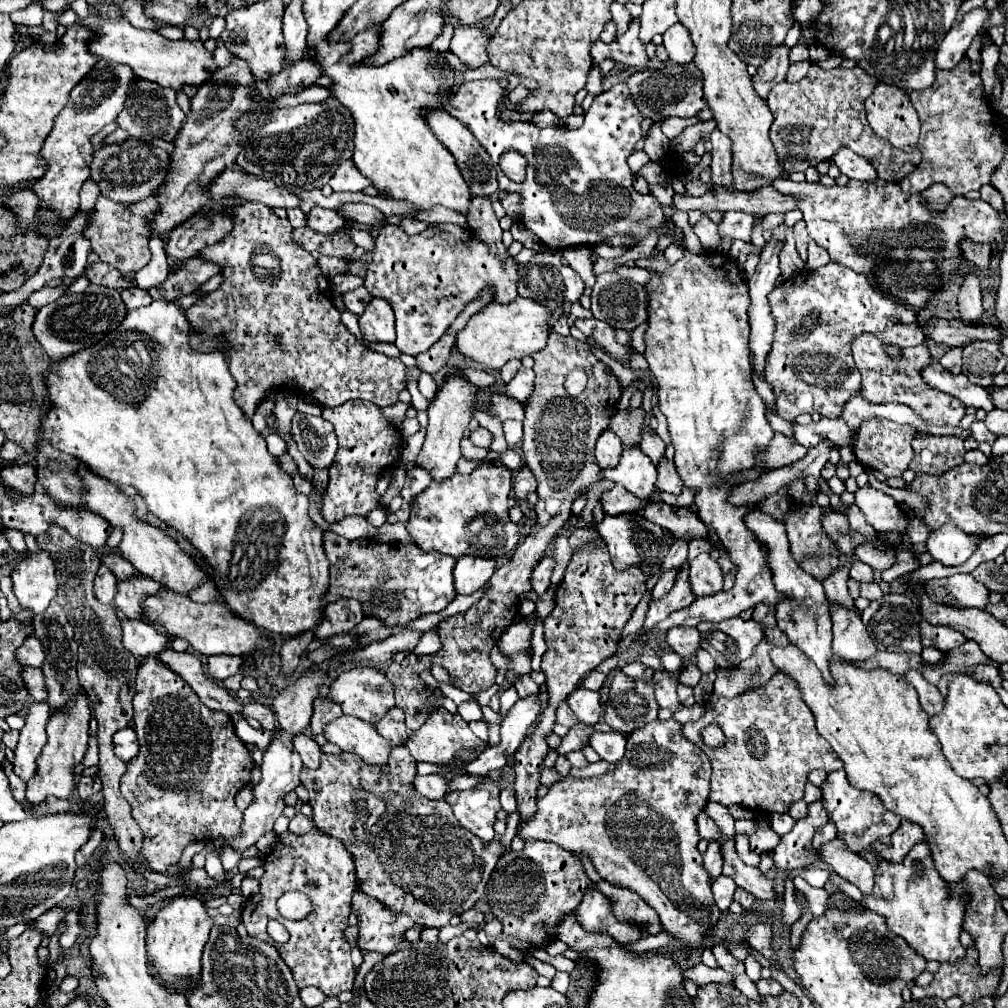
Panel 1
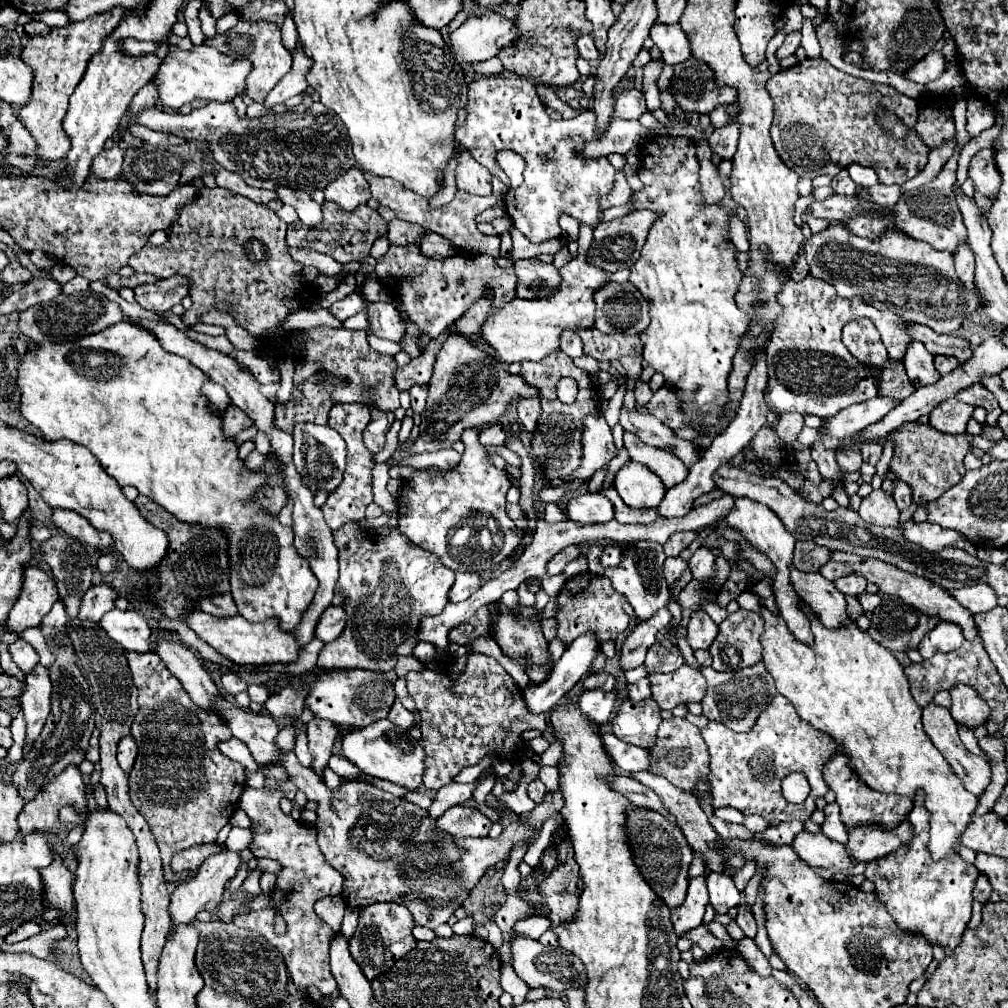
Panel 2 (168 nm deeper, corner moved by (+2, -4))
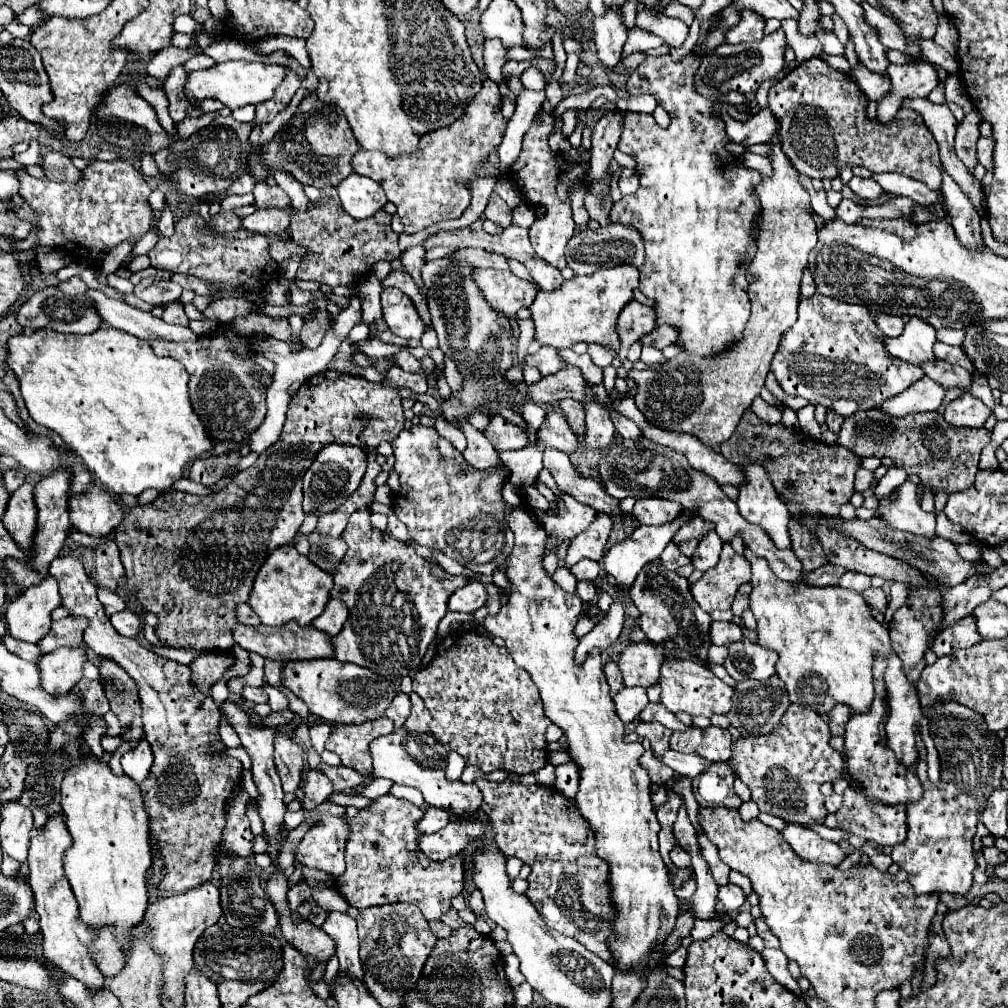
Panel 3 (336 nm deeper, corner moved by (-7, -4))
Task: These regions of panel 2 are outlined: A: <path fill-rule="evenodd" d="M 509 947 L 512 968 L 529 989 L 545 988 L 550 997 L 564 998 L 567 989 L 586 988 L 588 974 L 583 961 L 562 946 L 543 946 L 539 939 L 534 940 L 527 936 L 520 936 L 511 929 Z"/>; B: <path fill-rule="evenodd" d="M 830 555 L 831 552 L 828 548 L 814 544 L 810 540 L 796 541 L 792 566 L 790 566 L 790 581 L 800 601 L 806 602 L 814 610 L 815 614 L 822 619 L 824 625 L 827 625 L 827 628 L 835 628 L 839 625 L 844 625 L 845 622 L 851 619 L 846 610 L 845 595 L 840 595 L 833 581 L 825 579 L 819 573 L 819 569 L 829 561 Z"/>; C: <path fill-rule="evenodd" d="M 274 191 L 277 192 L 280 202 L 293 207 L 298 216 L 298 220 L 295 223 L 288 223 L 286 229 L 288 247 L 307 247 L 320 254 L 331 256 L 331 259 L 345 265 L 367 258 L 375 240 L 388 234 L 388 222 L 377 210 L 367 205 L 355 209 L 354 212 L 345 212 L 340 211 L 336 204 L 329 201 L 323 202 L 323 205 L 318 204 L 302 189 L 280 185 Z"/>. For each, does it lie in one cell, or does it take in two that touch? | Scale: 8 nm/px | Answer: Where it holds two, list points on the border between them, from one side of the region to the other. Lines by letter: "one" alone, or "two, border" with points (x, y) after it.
A: one
B: two, border (792, 566), (794, 565), (805, 572), (818, 572)
C: two, border (321, 205), (322, 217), (317, 224), (309, 226), (298, 219)

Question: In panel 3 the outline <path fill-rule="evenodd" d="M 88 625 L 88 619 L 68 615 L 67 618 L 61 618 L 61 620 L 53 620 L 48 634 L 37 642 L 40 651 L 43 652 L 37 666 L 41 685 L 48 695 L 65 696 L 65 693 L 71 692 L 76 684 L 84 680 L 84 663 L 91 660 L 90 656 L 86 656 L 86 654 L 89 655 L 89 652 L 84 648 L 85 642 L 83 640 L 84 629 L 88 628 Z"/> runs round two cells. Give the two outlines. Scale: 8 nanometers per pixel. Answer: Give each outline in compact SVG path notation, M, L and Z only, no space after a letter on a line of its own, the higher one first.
M68 615L61 620L53 620L50 631L37 642L43 654L52 652L59 647L80 648L85 645L84 629L88 628L88 619L81 616Z
M59 647L48 654L43 654L37 666L41 685L48 695L65 696L76 684L83 681L84 663L91 660L88 650Z

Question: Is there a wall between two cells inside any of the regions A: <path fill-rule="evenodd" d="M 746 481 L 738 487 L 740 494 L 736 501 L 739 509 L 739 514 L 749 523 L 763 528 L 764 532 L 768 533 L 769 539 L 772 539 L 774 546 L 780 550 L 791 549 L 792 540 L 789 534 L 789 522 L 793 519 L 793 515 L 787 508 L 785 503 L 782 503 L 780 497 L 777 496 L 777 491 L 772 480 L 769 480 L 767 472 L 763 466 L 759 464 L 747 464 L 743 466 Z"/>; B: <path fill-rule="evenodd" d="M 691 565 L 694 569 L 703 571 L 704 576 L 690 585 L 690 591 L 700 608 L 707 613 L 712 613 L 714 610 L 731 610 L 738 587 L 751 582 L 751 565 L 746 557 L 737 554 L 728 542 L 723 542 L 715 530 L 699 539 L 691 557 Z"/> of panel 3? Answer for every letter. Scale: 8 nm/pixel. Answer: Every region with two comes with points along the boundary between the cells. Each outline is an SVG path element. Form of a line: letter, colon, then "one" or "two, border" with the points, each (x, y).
A: one
B: two, border (723, 542), (715, 565), (703, 571)

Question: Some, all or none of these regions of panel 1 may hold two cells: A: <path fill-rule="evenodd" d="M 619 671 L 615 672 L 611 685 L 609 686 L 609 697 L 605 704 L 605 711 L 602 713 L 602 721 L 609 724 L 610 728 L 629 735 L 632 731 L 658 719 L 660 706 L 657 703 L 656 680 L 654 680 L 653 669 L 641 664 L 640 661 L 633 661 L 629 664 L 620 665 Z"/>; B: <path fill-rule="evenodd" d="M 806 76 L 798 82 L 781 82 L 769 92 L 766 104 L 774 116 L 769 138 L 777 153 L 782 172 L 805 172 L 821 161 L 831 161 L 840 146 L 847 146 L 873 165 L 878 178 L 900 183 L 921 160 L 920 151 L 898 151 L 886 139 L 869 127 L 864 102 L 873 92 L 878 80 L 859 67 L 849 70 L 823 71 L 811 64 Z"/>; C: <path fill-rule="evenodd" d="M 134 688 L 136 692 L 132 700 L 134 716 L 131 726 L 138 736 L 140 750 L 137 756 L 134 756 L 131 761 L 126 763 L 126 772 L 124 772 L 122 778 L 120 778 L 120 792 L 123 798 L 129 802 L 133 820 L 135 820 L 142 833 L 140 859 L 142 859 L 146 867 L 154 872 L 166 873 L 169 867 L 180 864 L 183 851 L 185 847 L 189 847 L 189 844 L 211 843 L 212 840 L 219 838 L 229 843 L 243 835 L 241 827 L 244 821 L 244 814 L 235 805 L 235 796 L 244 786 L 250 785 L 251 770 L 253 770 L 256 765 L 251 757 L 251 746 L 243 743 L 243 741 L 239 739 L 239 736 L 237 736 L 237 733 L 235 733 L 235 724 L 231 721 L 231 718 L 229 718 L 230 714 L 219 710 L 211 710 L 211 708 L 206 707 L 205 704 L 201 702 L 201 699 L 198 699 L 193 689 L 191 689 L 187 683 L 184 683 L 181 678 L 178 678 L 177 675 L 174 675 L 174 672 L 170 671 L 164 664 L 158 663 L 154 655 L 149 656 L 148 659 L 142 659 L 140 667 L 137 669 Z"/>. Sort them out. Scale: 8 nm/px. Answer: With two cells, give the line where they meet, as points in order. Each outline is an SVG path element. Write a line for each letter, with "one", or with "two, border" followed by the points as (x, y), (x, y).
A: two, border (620, 667), (624, 673), (634, 679), (653, 679)
B: one
C: one

